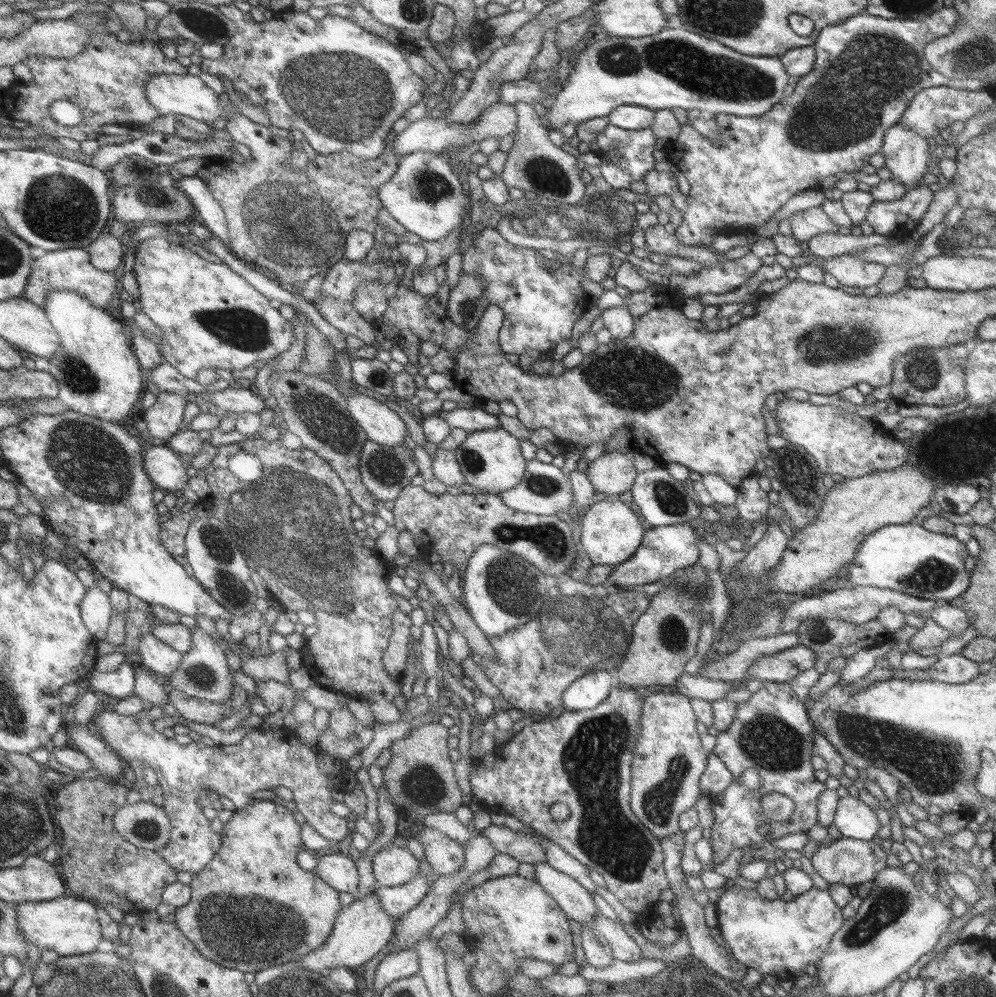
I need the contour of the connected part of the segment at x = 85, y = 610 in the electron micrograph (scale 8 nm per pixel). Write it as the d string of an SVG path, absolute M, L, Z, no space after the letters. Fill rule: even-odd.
M96 586L89 590L82 604L82 618L102 645L108 637L114 612L112 598L102 588Z

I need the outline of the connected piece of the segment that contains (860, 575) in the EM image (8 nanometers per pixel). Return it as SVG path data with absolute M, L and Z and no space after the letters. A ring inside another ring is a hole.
M920 523L882 526L869 534L858 546L858 552L848 566L848 587L868 586L902 592L921 600L949 602L952 598L960 597L968 589L970 574L965 568L968 556L967 548L955 536L930 532Z

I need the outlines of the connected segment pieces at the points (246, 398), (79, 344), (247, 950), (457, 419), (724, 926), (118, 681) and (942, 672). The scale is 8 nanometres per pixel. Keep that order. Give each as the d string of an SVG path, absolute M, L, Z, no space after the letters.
M236 384L230 386L225 391L203 392L197 395L198 405L204 406L208 401L212 401L219 410L224 412L244 414L245 412L253 412L260 414L268 408L266 399L253 392L251 389L241 388Z
M71 290L53 292L45 309L63 338L63 349L54 359L49 360L48 372L54 374L61 382L59 399L67 405L68 410L116 423L140 418L140 404L147 391L148 375L138 359L135 346L132 346L132 340L124 334L124 324L118 318L114 318L112 313L106 312L106 309L94 306L85 295Z
M255 800L246 808L237 808L231 820L224 824L222 831L223 848L218 853L218 856L207 866L201 873L195 875L193 886L193 899L186 905L175 908L176 923L182 929L182 932L190 938L190 940L208 957L214 959L218 964L225 967L243 970L244 972L258 973L272 967L284 966L285 964L297 961L299 958L305 957L316 949L324 946L330 935L333 933L334 927L337 924L337 918L346 906L342 905L340 900L340 891L326 882L316 872L304 870L298 864L298 856L300 852L307 851L304 838L302 838L303 825L296 820L296 814L289 810L286 806L274 803L274 801Z
M479 403L474 406L461 404L452 411L441 410L436 414L448 419L454 428L468 430L468 432L501 428L498 417L484 411Z
M734 886L730 890L720 893L721 898L716 902L717 927L720 929L722 938L730 946L730 957L736 966L755 968L763 976L775 976L781 980L784 978L795 978L807 964L816 964L833 937L833 934L842 926L845 921L842 909L832 900L828 889L819 889L813 886L807 893L794 897L791 901L784 901L781 898L768 900L762 898L755 889L743 889Z
M129 662L111 673L101 673L96 670L91 674L91 690L96 694L103 693L120 701L128 699L135 695L136 673L136 665Z
M960 654L942 656L927 669L932 680L946 684L964 684L980 674L978 663Z

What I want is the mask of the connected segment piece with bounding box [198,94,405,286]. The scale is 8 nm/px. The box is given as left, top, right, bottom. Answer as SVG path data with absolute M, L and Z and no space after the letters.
M222 94L220 102L224 108L222 118L226 118L228 122L226 130L232 139L250 148L252 160L221 160L218 165L202 169L198 177L210 185L216 198L222 203L227 215L231 249L242 260L271 273L280 282L293 286L296 282L308 282L318 274L328 273L334 265L346 259L347 240L352 231L366 230L374 234L378 230L378 216L382 214L383 208L380 189L398 172L405 156L398 156L394 148L387 149L385 154L372 160L364 160L346 151L332 155L317 153L317 157L311 160L305 169L296 171L290 165L286 166L286 163L292 160L294 142L290 142L288 138L274 136L270 128L256 124L240 112L237 113L228 94Z

